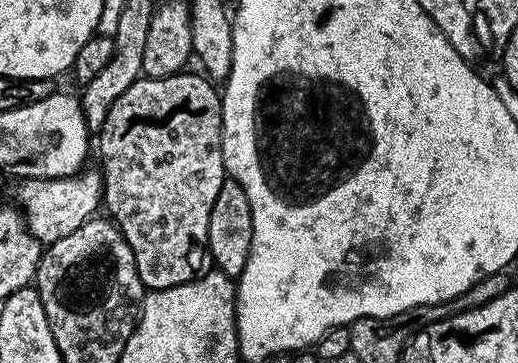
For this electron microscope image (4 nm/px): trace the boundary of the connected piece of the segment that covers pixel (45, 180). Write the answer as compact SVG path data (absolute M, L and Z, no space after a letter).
M83 168L72 177L28 177L18 189L17 208L26 218L26 226L43 246L72 235L83 223L99 212L104 201L104 182L97 168Z

